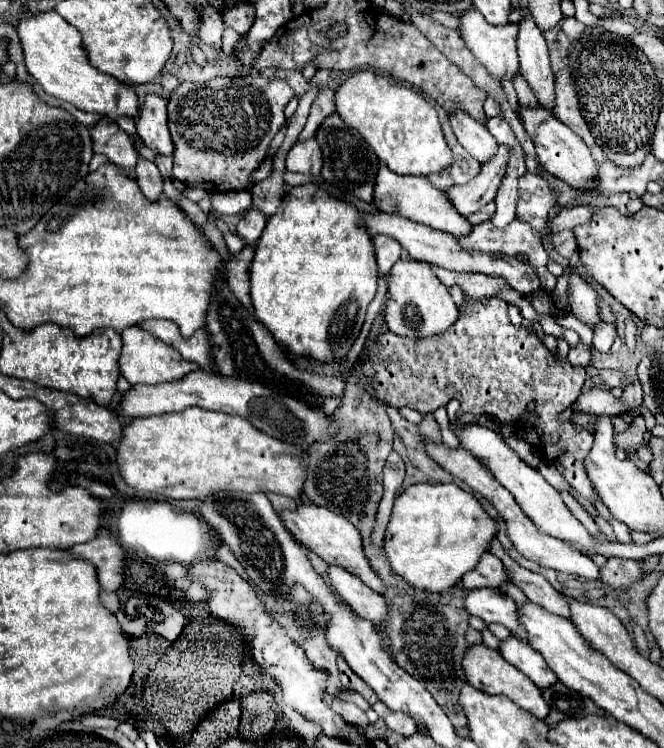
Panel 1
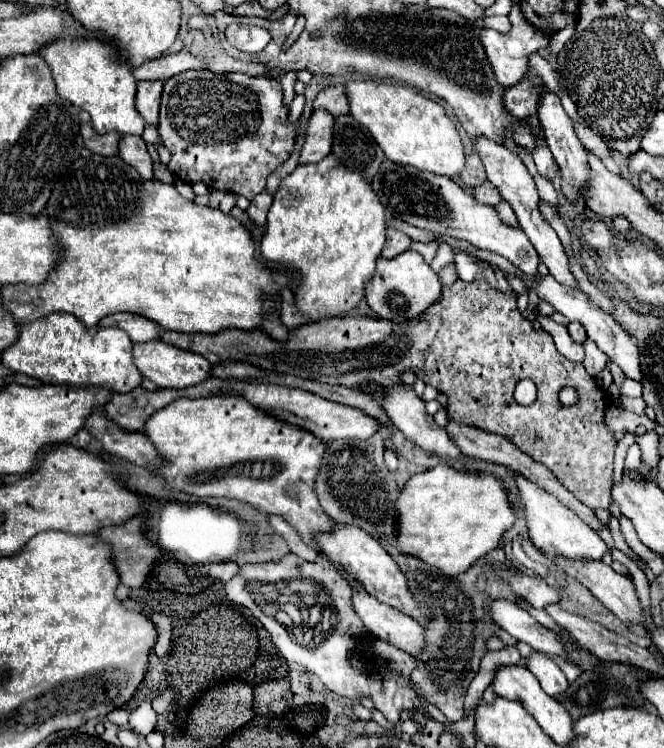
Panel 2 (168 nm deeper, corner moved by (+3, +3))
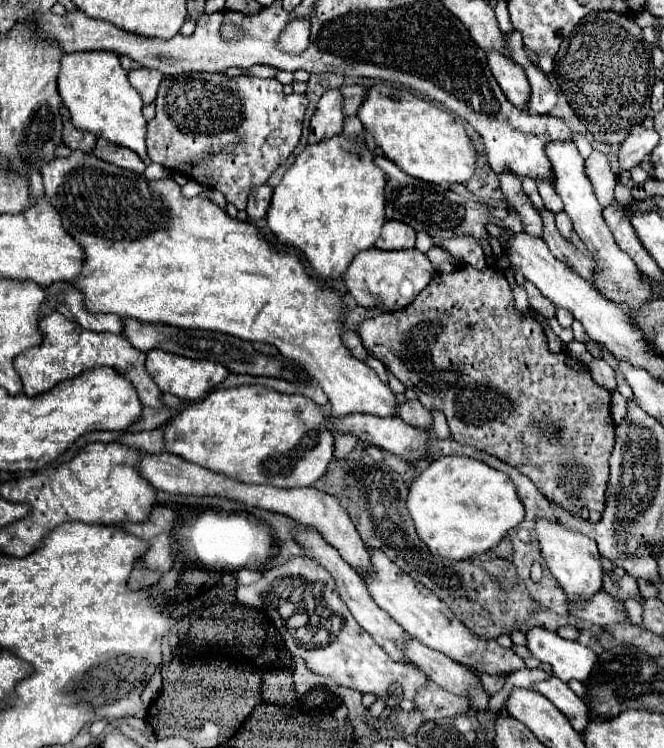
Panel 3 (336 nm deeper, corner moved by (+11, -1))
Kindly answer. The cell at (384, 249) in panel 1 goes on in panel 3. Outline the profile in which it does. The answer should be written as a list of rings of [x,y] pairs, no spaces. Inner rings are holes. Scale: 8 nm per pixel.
[[[393,220],[385,222],[383,232],[375,242],[375,248],[379,250],[401,250],[413,246],[415,246],[415,230],[409,230],[409,226]]]

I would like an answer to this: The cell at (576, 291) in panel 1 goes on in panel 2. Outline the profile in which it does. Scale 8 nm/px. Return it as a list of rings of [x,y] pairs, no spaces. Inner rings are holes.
[[[477,138],[473,140],[475,142],[475,148],[483,160],[483,166],[487,170],[487,178],[491,184],[497,186],[497,190],[501,192],[501,196],[511,204],[511,208],[515,210],[517,218],[519,218],[519,226],[521,230],[527,234],[527,238],[531,240],[531,244],[535,246],[537,254],[541,256],[541,262],[547,264],[549,268],[549,274],[561,282],[563,286],[569,286],[569,288],[577,288],[577,280],[573,278],[571,270],[569,270],[569,264],[567,264],[567,254],[555,234],[555,230],[549,226],[549,222],[541,216],[539,212],[539,194],[537,194],[537,188],[535,188],[535,182],[531,178],[531,174],[527,172],[525,164],[521,162],[521,158],[511,152],[511,150],[505,150],[505,146],[497,144],[497,142],[491,142],[491,140],[485,140],[485,138]]]

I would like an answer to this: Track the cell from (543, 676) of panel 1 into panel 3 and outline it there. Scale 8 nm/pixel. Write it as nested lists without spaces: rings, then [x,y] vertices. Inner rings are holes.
[[[551,676],[551,678],[543,680],[543,682],[537,682],[533,688],[537,692],[541,692],[547,700],[551,700],[569,718],[571,726],[577,732],[581,732],[587,726],[589,710],[585,710],[583,700],[573,690],[569,690],[569,686],[565,682]]]

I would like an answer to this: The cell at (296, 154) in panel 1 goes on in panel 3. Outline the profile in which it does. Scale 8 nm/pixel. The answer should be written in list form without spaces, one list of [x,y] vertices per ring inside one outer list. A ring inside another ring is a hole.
[[[329,90],[321,96],[309,124],[309,144],[317,144],[321,140],[333,138],[341,132],[345,116],[341,114],[341,94],[337,90]]]

